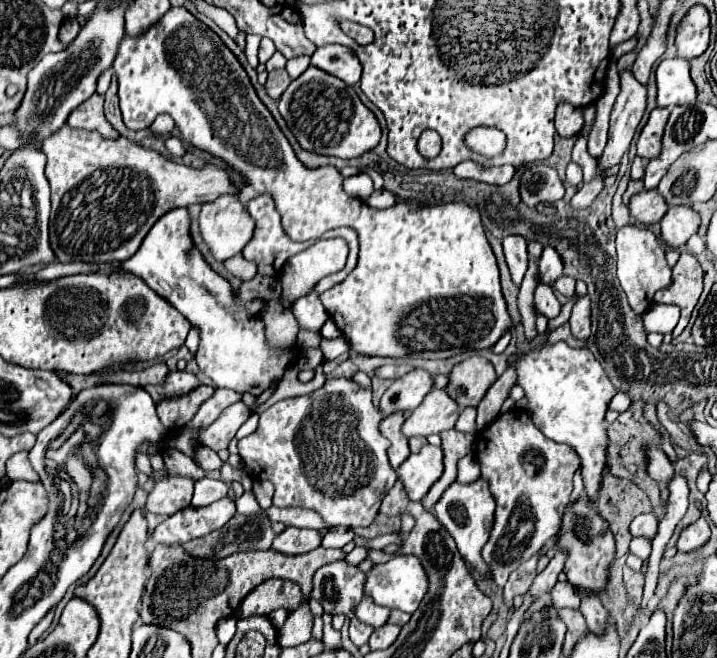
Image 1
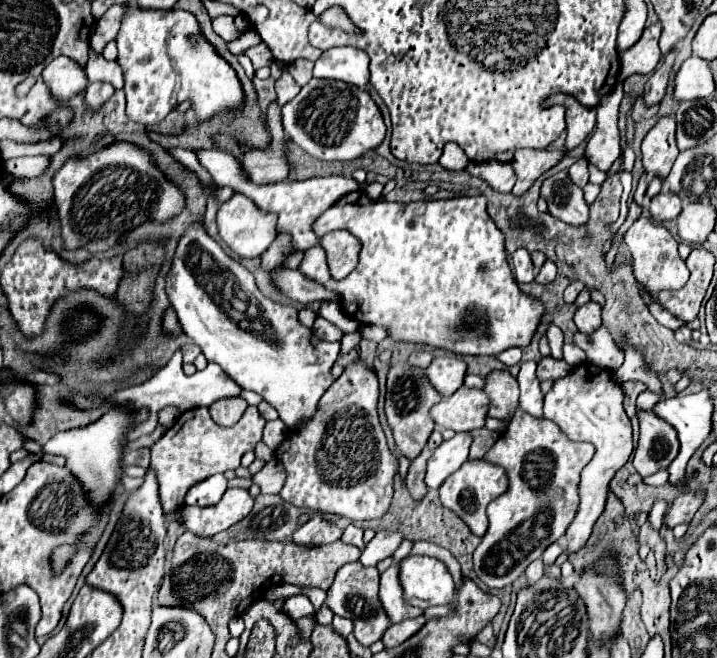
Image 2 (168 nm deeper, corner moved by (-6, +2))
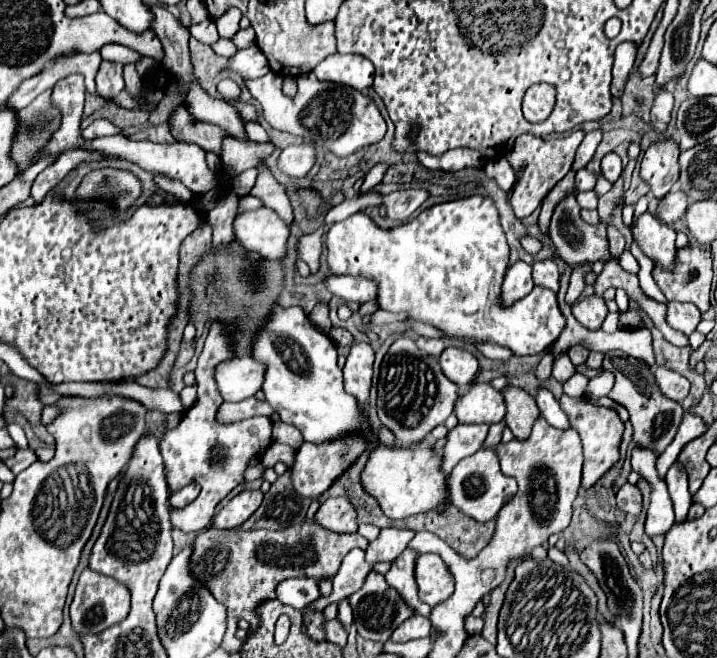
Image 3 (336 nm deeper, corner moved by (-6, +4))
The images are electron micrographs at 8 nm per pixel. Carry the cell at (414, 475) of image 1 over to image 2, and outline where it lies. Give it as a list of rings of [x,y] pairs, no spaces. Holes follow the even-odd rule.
[[[469,432],[455,434],[451,440],[443,440],[443,444],[433,452],[433,456],[427,464],[425,484],[429,488],[439,488],[447,476],[451,476],[455,470],[459,470],[461,464],[469,456],[471,442],[473,442],[473,438]]]

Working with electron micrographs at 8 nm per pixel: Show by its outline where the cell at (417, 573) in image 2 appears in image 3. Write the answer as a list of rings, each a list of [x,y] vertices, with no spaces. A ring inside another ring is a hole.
[[[419,554],[415,564],[419,600],[437,606],[453,594],[453,578],[447,564],[437,554]]]

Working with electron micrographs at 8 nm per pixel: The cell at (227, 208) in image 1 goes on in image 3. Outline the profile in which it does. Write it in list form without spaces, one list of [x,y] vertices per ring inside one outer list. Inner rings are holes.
[[[261,206],[253,212],[235,216],[233,224],[235,240],[251,252],[263,254],[267,260],[279,260],[285,254],[285,242],[289,238],[287,224],[275,210]]]

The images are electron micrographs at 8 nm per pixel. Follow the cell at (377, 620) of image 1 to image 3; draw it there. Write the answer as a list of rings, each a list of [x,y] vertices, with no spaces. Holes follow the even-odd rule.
[[[405,550],[401,556],[397,556],[391,562],[391,568],[385,574],[385,578],[387,578],[387,584],[399,592],[403,602],[415,614],[429,616],[431,614],[431,606],[419,602],[419,598],[417,598],[417,584],[415,584],[415,576],[413,576],[415,558],[417,558],[417,554],[413,550]]]

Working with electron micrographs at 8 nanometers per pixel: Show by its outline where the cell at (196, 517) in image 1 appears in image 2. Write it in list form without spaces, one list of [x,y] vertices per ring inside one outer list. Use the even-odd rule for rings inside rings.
[[[229,488],[219,504],[199,508],[185,506],[183,508],[183,526],[197,536],[215,536],[243,520],[253,508],[253,498],[243,488]]]

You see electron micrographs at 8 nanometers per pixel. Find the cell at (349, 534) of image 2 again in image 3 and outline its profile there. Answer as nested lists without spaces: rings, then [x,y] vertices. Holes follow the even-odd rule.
[[[353,548],[345,556],[339,570],[341,572],[337,572],[337,576],[333,578],[333,594],[329,598],[321,596],[317,602],[311,602],[309,610],[321,612],[327,604],[339,602],[339,600],[351,596],[355,590],[359,590],[363,586],[365,576],[371,572],[371,564],[365,562],[365,552],[361,548]]]

